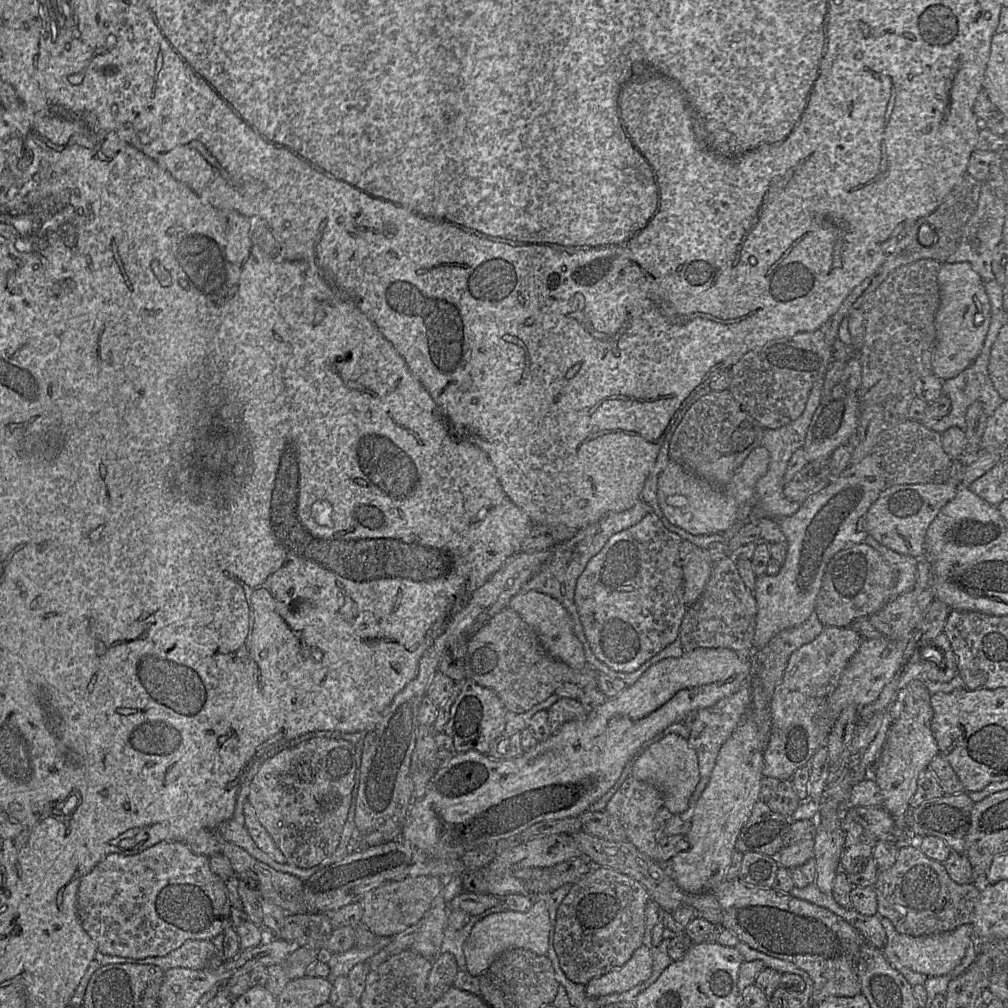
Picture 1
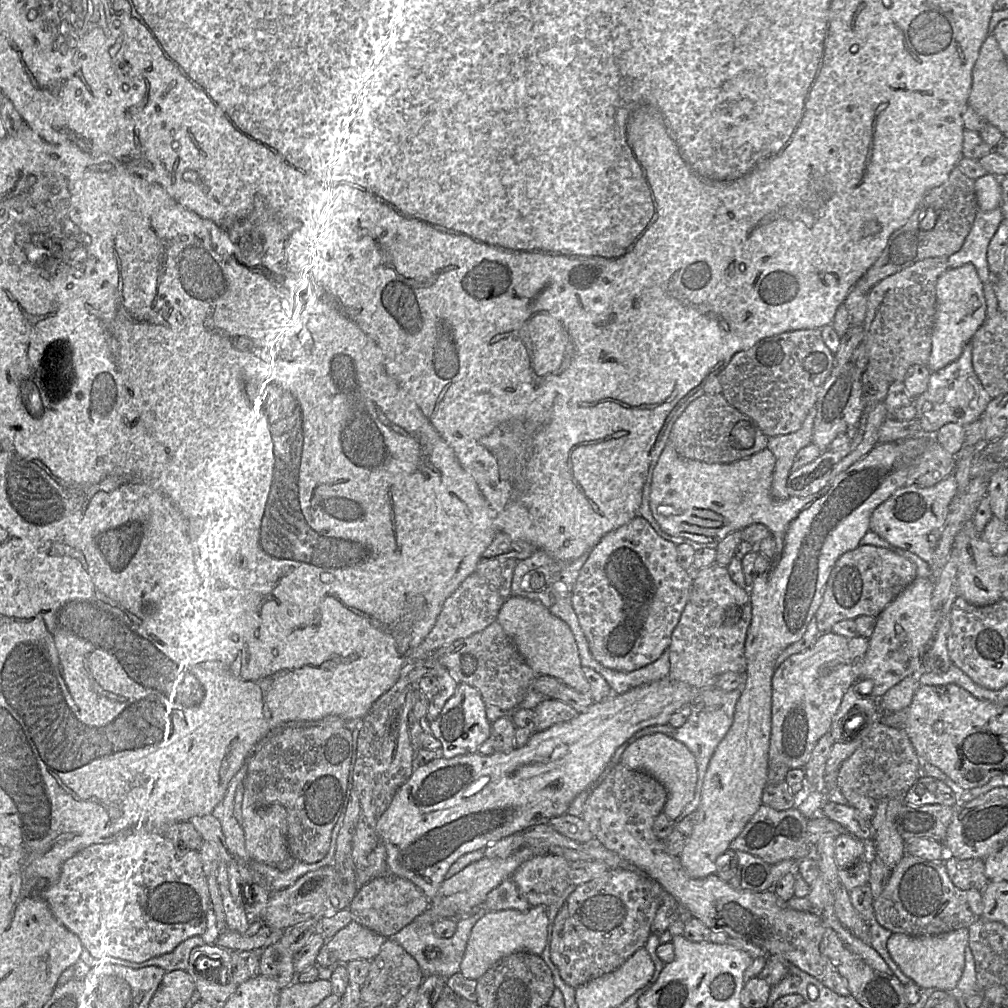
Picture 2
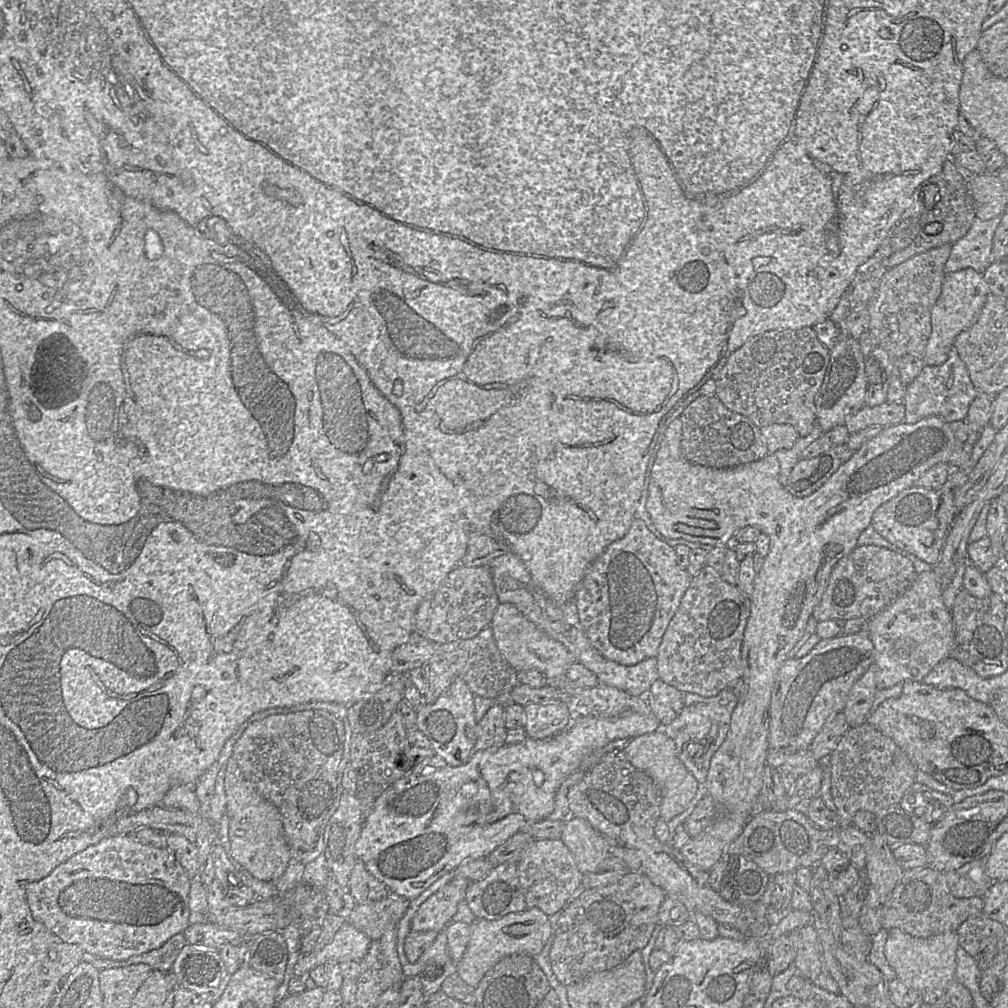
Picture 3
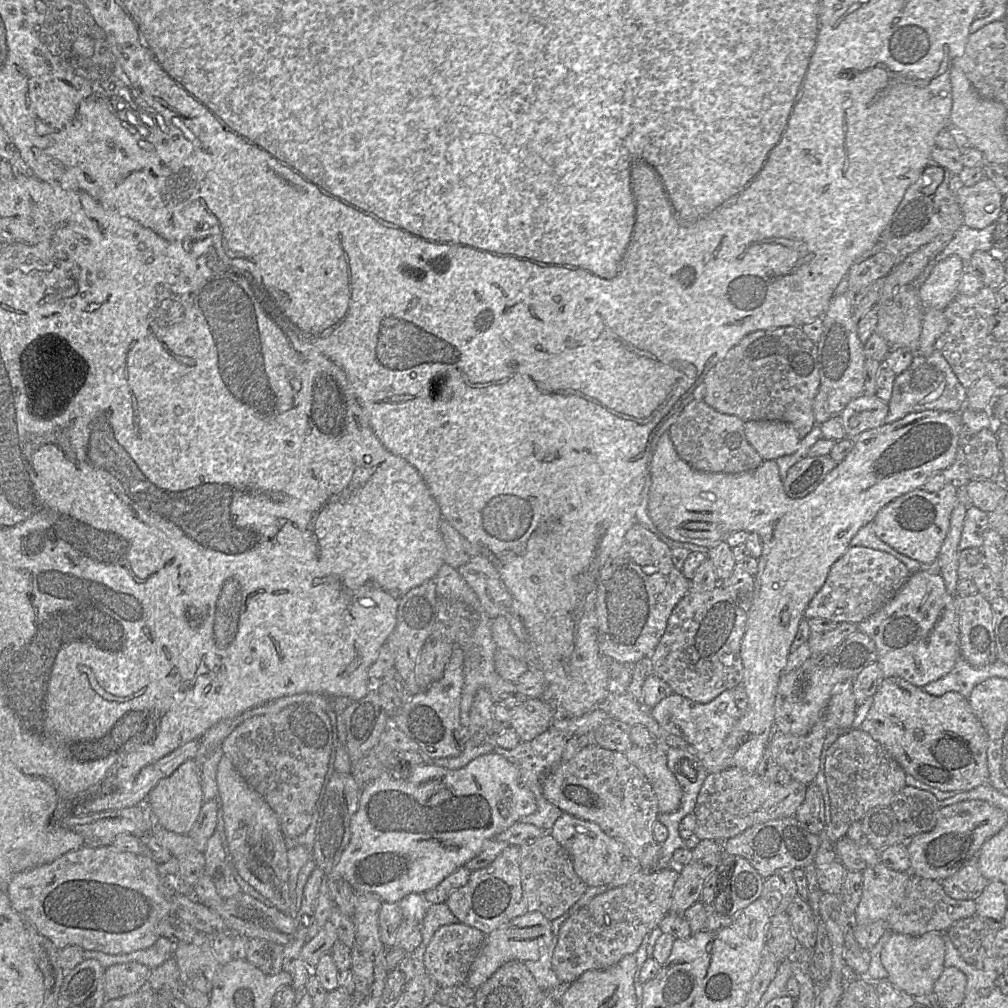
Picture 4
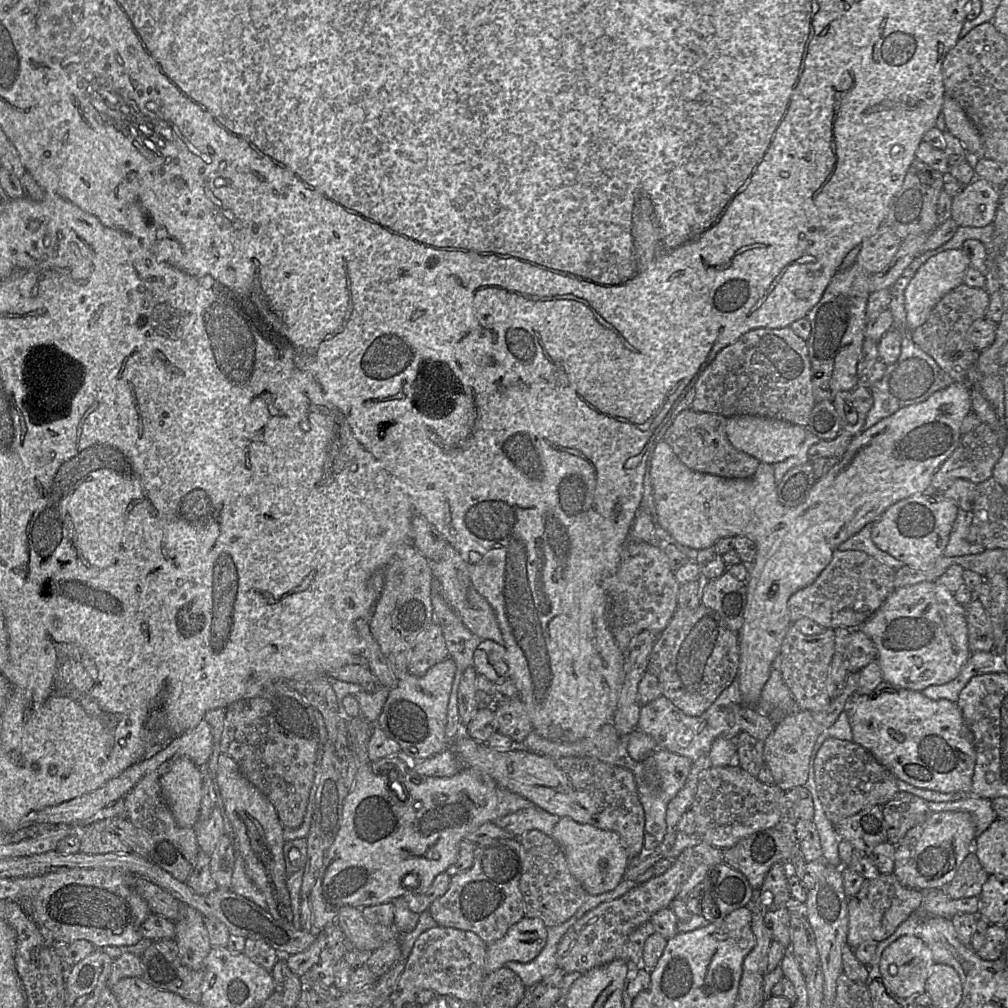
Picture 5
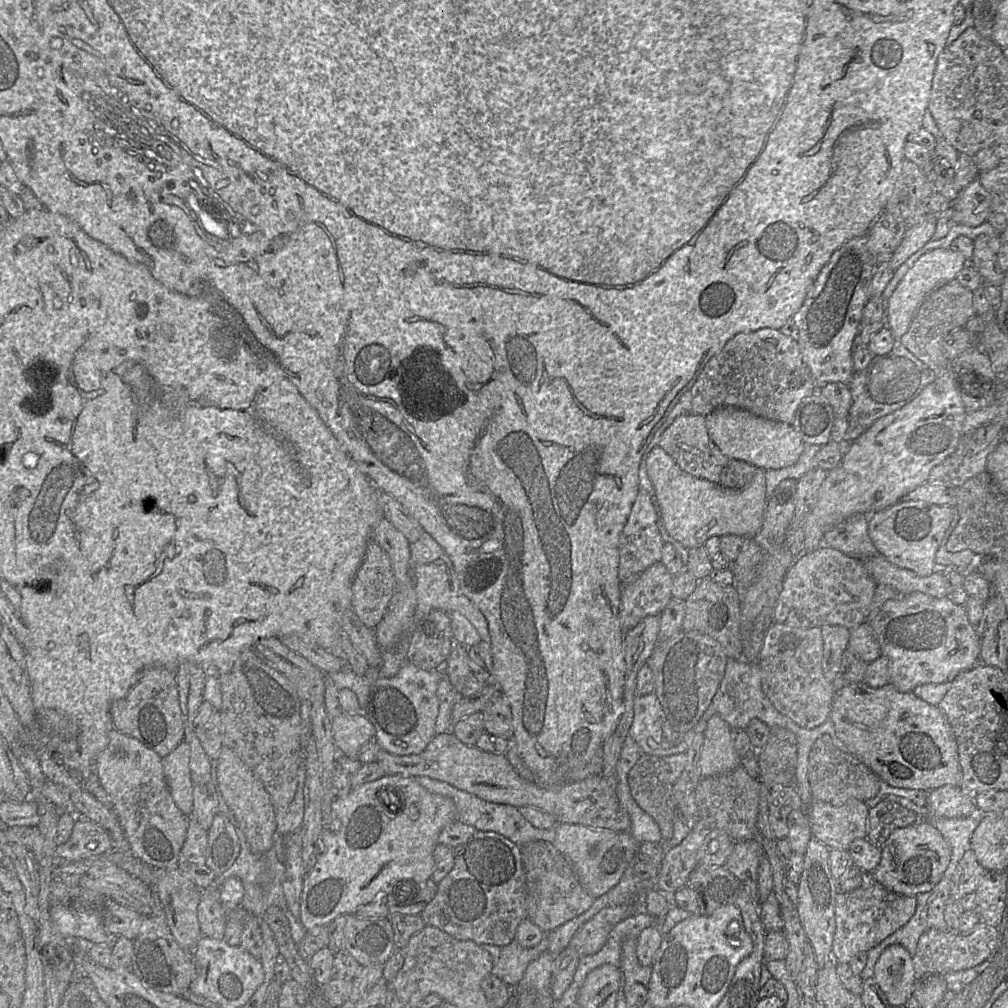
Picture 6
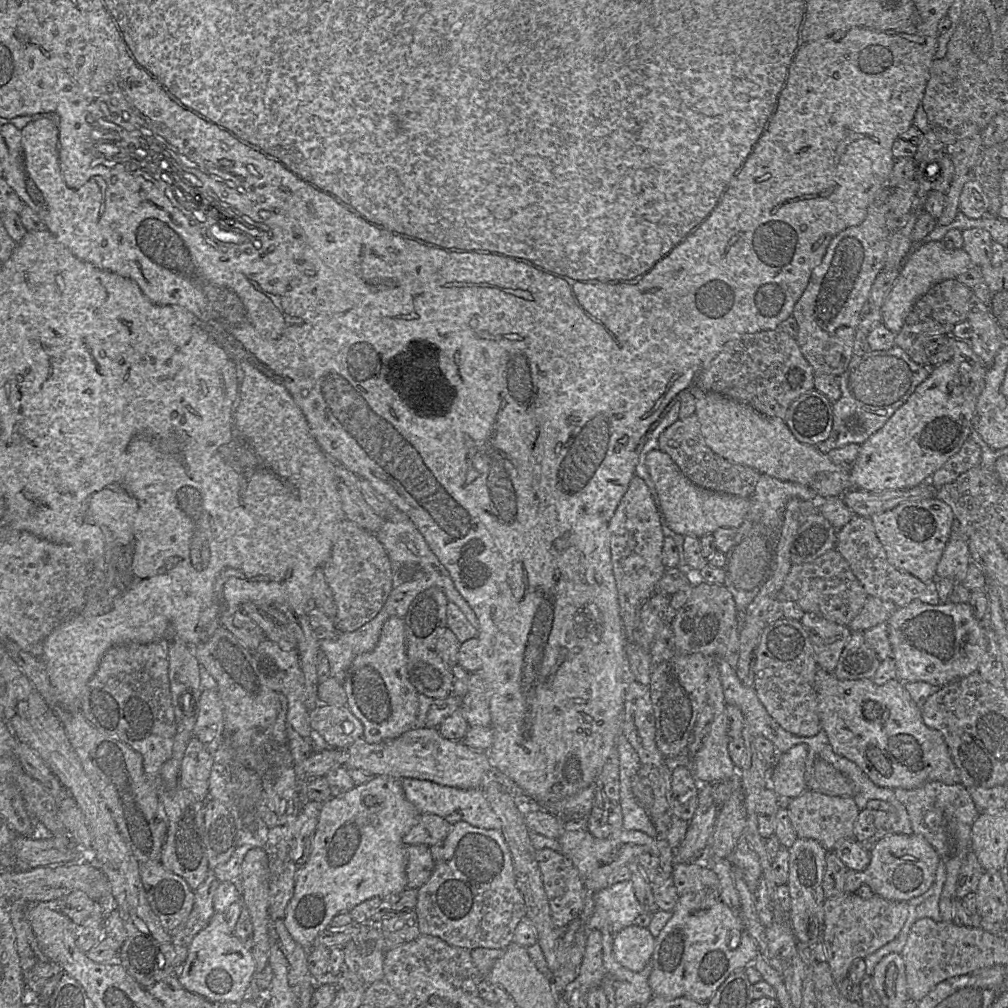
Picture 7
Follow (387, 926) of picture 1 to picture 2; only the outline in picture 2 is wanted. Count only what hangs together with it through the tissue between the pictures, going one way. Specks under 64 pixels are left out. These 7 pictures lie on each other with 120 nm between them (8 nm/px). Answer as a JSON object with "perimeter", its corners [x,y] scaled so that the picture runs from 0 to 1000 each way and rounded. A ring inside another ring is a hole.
{"perimeter":[[[386,867],[357,879],[346,903],[350,914],[386,932],[420,907],[426,899],[426,891],[410,875]]]}

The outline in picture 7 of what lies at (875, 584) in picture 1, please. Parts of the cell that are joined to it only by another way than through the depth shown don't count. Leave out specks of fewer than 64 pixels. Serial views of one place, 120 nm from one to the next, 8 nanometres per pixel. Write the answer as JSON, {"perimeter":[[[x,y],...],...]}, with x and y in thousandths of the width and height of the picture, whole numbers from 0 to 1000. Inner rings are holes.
{"perimeter":[[[826,544],[806,558],[786,561],[773,593],[761,607],[760,618],[764,620],[777,613],[775,595],[781,594],[789,597],[799,608],[813,610],[822,616],[841,621],[852,609],[861,592],[840,557]]]}

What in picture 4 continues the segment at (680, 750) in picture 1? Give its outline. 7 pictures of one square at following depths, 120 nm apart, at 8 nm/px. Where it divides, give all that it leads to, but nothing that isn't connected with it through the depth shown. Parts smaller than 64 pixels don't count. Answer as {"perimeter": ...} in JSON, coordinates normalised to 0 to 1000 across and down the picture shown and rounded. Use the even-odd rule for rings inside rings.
{"perimeter":[[[627,739],[620,749],[645,776],[653,795],[654,807],[673,804],[678,785],[662,760],[660,745],[653,739],[643,742]]]}

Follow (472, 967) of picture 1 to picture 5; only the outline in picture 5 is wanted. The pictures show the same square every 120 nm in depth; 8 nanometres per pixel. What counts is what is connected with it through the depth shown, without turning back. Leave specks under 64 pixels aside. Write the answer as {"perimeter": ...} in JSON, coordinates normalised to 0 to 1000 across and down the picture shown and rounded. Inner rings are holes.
{"perimeter":[[[519,910],[495,933],[484,937],[481,952],[482,968],[503,954],[523,955],[540,940],[544,921],[535,911]]]}

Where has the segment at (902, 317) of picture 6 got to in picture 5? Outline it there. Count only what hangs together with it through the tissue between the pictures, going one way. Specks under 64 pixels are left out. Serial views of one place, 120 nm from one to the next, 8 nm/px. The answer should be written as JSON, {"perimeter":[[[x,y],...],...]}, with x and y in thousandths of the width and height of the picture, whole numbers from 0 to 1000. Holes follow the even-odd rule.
{"perimeter":[[[941,247],[930,251],[917,260],[897,289],[900,326],[902,330],[914,323],[932,298],[944,287],[955,281],[961,256],[955,247]]]}

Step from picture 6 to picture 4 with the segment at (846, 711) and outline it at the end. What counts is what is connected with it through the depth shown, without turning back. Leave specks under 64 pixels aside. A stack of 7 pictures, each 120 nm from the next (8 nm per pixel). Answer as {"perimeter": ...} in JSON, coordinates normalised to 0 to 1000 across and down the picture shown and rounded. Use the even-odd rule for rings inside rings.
{"perimeter":[[[877,673],[866,689],[866,697],[854,723],[870,735],[900,769],[921,780],[939,786],[957,786],[980,777],[980,730],[960,693],[950,687],[926,690],[896,673]]]}

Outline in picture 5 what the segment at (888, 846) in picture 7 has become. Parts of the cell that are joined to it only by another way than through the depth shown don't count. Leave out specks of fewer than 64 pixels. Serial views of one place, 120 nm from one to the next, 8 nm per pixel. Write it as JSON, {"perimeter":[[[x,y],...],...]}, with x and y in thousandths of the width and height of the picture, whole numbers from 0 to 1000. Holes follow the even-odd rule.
{"perimeter":[[[957,806],[925,807],[916,816],[903,822],[889,838],[886,867],[899,880],[917,883],[938,881],[949,862],[965,844],[967,816]]]}

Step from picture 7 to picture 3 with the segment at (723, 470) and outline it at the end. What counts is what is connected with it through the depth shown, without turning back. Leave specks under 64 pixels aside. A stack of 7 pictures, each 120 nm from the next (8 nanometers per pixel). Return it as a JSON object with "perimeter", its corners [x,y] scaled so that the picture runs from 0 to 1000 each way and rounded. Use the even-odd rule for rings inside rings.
{"perimeter":[[[694,393],[675,412],[676,448],[686,459],[718,465],[748,458],[763,448],[754,426],[740,413],[720,405],[710,393]]]}

